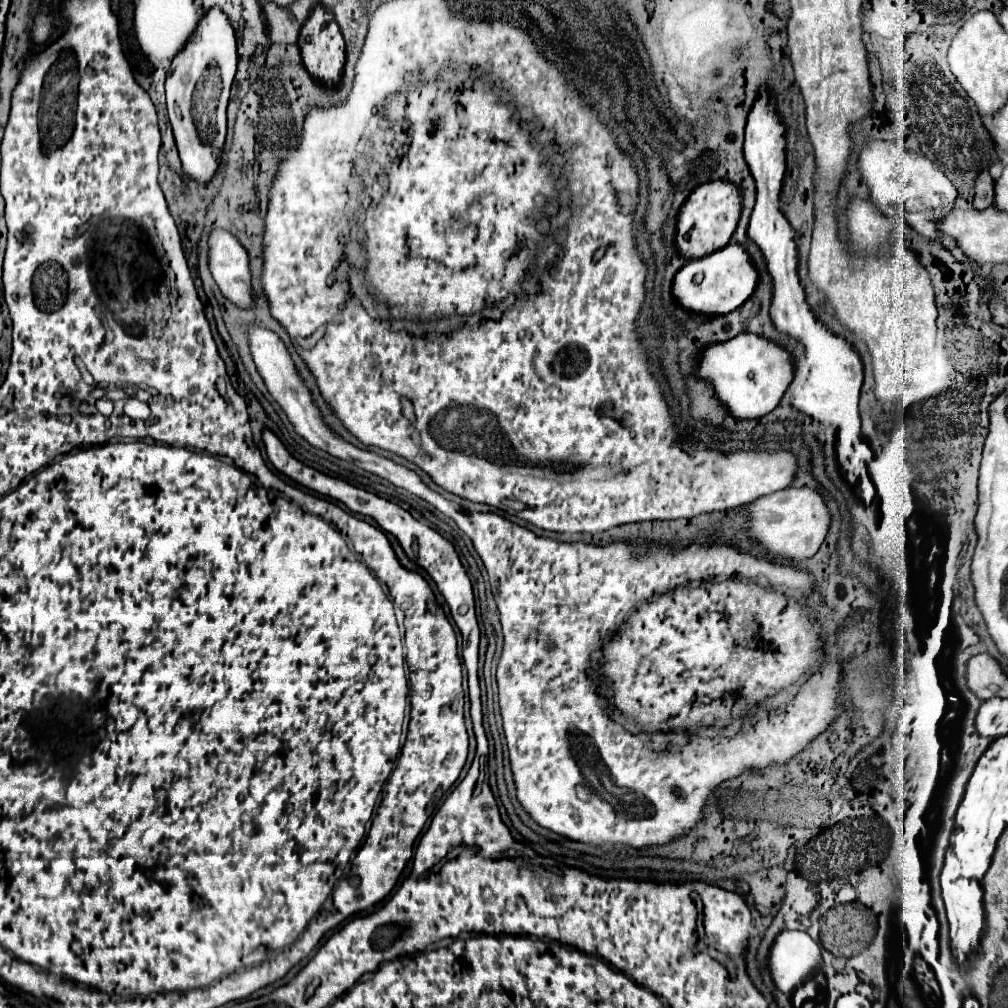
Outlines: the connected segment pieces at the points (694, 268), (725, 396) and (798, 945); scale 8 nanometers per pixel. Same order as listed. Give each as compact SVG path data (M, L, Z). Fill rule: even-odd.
M728 244L722 250L716 250L710 256L688 262L674 278L672 292L680 304L690 310L704 312L708 316L720 316L742 306L758 284L758 272L748 256L748 252L740 244ZM706 292L706 294L702 294Z
M742 332L728 342L706 348L698 364L698 374L702 380L712 382L716 396L734 418L760 418L778 406L790 386L794 378L794 358L776 342Z
M784 930L770 950L768 966L776 986L790 994L812 978L818 958L820 946L806 932Z

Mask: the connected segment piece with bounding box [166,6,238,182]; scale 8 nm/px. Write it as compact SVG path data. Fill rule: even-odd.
M212 6L202 20L198 22L196 30L190 34L190 38L186 40L182 52L178 52L170 64L170 72L166 78L166 104L168 104L168 118L174 130L174 138L176 138L176 146L180 152L180 160L182 160L182 170L192 176L198 182L208 182L218 164L220 164L220 156L222 156L222 144L227 135L227 107L230 101L230 91L232 80L236 74L236 64L238 64L238 54L236 54L236 34L232 28L230 18L216 6ZM216 62L224 88L222 88L222 98L219 98L218 110L216 110L216 134L212 142L202 142L198 136L198 130L194 126L192 120L192 92L196 88L198 78L206 72L208 64Z

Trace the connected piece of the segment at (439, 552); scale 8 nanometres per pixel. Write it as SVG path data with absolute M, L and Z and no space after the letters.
M264 430L264 444L266 444L266 454L268 454L268 460L272 462L272 466L282 472L284 476L288 476L290 480L294 480L296 484L308 488L308 490L314 490L322 496L330 496L342 504L346 504L352 512L360 512L362 516L372 516L378 526L384 530L384 532L390 532L404 550L410 550L410 552L416 552L416 562L420 568L424 568L430 578L436 582L440 594L444 596L444 600L448 602L450 606L450 614L456 622L456 626L460 628L462 632L462 658L464 658L464 666L468 670L468 696L470 696L470 718L472 718L472 728L474 728L474 736L476 736L476 742L478 742L478 750L476 752L488 752L488 740L486 740L486 734L484 734L484 728L482 728L482 704L480 704L480 682L478 682L478 640L480 640L480 630L478 630L478 620L476 620L476 604L474 604L474 594L472 594L472 584L470 584L470 578L466 576L462 564L460 564L460 558L454 550L454 546L444 540L436 530L428 528L426 524L420 524L418 520L414 520L406 510L402 510L400 506L384 500L384 498L378 498L376 494L368 492L368 490L362 490L362 488L356 488L352 484L348 484L346 480L342 478L332 478L332 476L326 476L314 468L308 468L304 466L302 462L298 462L296 458L292 458L288 454L288 450L284 448L284 444L270 432L270 430Z

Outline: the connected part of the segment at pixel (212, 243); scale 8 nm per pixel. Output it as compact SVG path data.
M214 228L208 236L208 268L220 292L240 308L252 306L250 264L246 250L224 228Z

